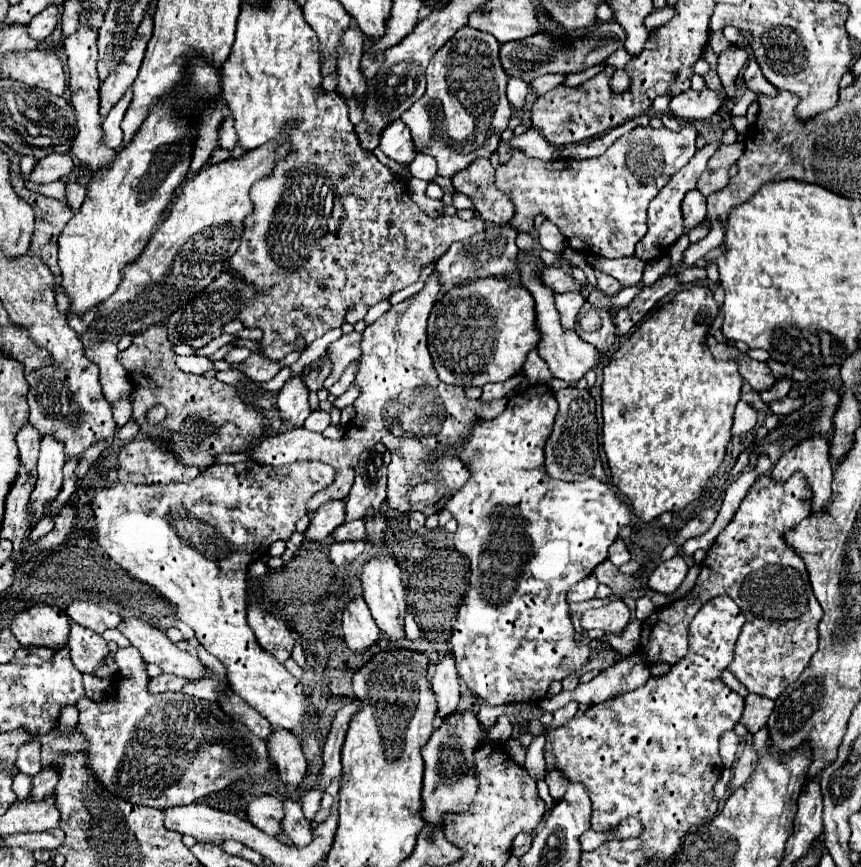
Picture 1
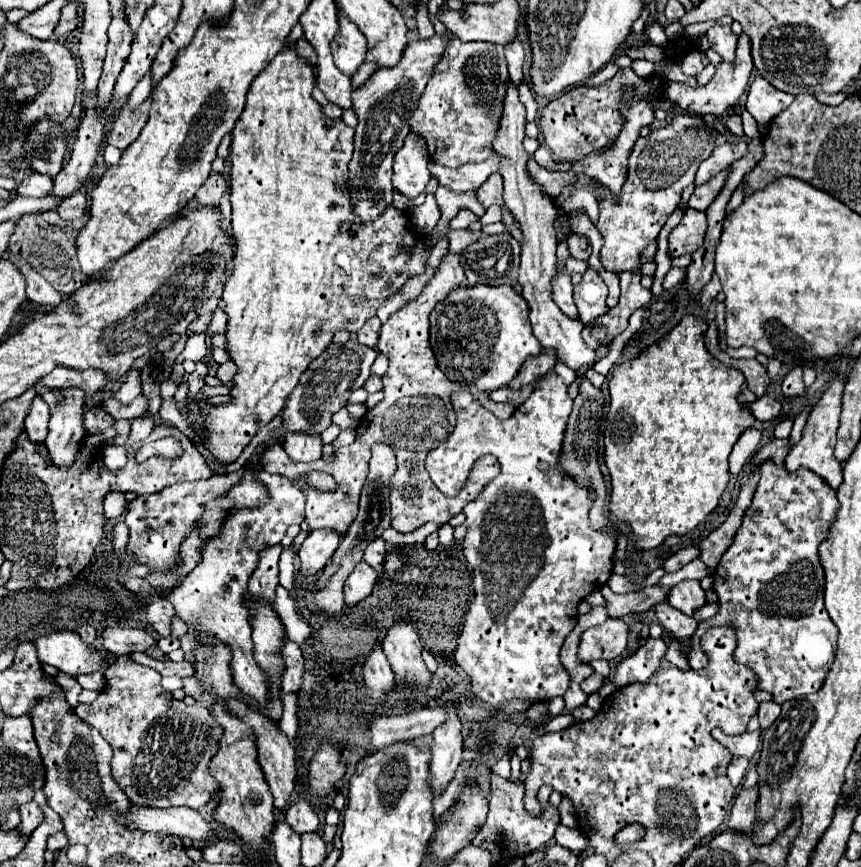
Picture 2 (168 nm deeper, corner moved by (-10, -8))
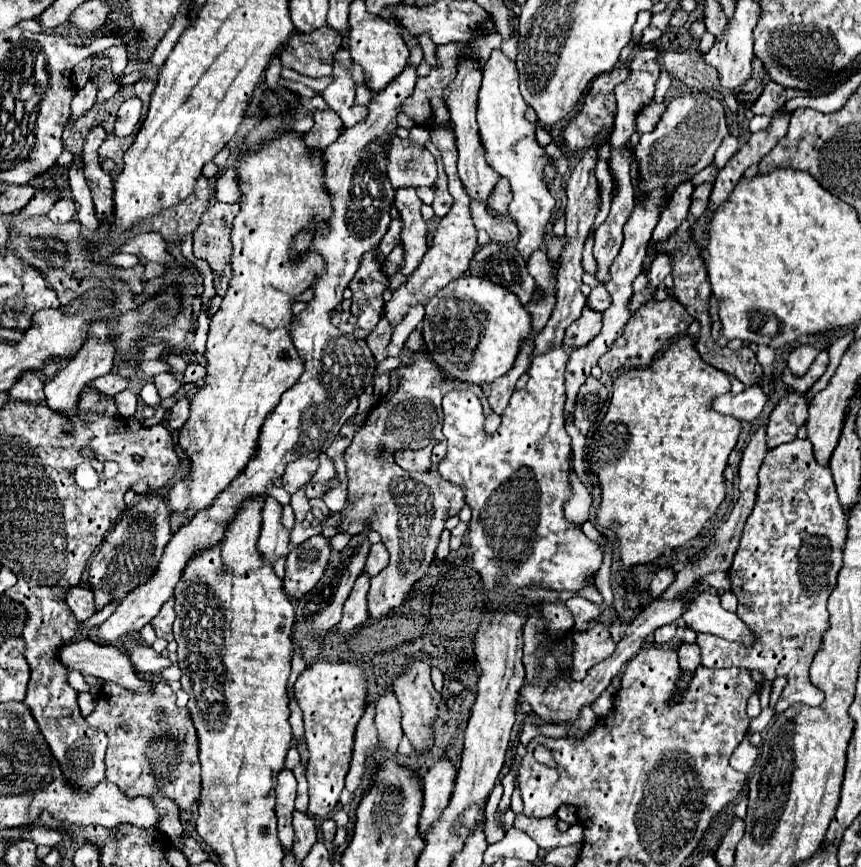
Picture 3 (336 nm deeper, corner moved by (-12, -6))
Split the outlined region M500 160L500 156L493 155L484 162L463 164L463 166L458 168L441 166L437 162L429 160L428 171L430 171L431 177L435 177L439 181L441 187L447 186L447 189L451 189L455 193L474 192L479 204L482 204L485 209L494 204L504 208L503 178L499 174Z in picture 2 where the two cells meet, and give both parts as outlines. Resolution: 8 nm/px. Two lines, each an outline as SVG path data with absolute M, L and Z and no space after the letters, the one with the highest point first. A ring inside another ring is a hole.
M493 155L484 162L463 164L458 168L441 166L429 160L428 171L441 187L447 186L455 193L471 193L477 191L490 175L499 173L500 160L500 156Z
M499 173L490 175L487 180L479 186L479 189L475 191L476 198L479 204L487 209L494 204L504 208L504 196L503 196L503 178Z

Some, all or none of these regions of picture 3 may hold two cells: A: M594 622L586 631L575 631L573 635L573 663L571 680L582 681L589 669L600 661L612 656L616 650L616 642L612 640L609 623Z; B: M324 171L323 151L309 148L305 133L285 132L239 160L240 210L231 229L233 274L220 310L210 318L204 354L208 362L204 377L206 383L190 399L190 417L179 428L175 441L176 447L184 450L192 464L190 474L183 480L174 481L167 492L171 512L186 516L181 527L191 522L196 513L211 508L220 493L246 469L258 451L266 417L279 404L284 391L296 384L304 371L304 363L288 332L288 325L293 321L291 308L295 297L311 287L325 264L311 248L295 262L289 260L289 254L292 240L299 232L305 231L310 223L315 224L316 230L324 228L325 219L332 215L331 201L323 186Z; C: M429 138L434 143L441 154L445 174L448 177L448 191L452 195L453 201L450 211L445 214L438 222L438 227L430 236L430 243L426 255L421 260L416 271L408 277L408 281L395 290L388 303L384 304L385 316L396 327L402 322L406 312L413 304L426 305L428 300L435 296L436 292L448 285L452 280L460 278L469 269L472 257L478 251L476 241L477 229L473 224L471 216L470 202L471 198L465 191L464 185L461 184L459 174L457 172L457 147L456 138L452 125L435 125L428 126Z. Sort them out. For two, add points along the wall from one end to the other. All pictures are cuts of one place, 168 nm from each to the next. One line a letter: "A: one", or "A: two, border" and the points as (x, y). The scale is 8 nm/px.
A: one
B: one
C: one

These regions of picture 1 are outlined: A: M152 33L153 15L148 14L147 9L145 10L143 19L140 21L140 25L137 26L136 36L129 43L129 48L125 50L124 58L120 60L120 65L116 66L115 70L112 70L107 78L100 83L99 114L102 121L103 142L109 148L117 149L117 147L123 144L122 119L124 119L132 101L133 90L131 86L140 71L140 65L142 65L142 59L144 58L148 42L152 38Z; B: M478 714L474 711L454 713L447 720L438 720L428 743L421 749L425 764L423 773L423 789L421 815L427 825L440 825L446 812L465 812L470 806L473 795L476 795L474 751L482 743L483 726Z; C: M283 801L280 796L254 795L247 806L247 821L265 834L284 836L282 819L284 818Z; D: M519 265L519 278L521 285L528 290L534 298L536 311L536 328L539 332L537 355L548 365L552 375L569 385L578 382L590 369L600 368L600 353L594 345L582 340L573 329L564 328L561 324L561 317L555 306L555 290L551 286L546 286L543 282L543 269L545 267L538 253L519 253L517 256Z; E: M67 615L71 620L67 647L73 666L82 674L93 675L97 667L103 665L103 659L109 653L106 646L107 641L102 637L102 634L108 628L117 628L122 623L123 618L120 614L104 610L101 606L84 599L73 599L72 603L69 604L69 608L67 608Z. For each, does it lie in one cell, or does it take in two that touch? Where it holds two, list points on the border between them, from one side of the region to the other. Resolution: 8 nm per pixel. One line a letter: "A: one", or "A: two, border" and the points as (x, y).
A: two, border (130, 88), (117, 100), (103, 121)
B: one
C: one
D: one
E: two, border (71, 621), (76, 621), (101, 635)

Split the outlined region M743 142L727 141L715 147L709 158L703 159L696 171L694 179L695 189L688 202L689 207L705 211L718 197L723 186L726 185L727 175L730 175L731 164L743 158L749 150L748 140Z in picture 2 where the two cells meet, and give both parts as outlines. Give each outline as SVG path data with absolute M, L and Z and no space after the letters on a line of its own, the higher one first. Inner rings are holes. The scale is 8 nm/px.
M729 139L725 144L715 147L710 157L703 159L702 163L700 163L693 184L695 186L706 184L720 171L727 169L727 166L731 166L733 162L743 158L749 147L748 140L742 140L743 142L732 142L733 140Z
M727 166L727 169L720 171L706 184L695 186L694 192L689 198L689 207L701 211L707 210L708 206L711 206L715 198L718 197L723 186L726 185L727 175L730 175L730 172L731 166Z

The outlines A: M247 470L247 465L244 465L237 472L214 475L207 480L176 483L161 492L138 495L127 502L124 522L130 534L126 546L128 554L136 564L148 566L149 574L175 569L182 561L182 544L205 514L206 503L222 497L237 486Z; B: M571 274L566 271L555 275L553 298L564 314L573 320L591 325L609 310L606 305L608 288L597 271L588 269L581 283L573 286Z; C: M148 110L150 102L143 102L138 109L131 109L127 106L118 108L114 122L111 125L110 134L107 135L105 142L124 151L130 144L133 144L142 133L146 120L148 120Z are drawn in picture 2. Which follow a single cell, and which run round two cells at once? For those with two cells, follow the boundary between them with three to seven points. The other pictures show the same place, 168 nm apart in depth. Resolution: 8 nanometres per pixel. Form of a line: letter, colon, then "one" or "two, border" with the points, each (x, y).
A: one
B: two, border (573, 286), (572, 294), (579, 319)
C: one

